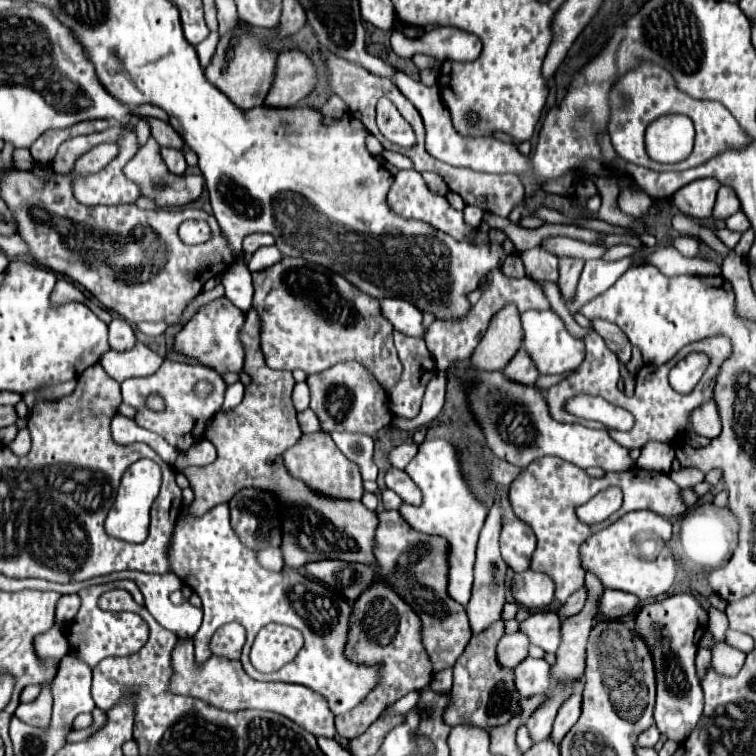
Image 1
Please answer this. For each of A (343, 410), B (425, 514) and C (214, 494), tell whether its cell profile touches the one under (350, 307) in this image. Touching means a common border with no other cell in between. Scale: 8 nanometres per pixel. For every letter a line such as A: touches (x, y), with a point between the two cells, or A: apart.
A: touches (359, 364)
B: apart
C: touches (260, 346)

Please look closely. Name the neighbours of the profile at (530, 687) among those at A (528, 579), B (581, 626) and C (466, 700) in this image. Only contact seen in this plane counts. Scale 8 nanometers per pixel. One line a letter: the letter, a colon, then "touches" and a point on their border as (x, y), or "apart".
A: apart
B: touches (550, 675)
C: touches (514, 684)

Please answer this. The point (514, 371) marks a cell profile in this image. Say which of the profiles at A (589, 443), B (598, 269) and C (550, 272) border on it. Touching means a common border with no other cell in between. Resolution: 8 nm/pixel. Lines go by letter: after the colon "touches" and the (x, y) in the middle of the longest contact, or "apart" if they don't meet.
A: touches (515, 381)
B: apart
C: apart

